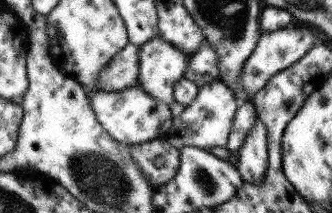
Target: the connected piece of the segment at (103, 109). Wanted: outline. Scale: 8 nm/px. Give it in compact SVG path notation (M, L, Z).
M136 86L121 91L102 91L86 89L92 110L104 130L118 142L137 145L163 137L173 124L172 112L168 103L158 101L148 91Z

